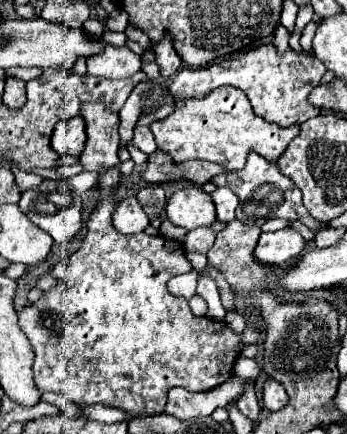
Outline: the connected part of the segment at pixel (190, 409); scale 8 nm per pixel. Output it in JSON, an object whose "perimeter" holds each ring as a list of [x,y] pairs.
{"perimeter":[[[231,376],[223,386],[215,386],[215,390],[205,392],[189,392],[185,388],[171,388],[165,412],[175,414],[177,418],[195,418],[195,416],[211,416],[211,412],[219,406],[227,406],[229,400],[239,398],[243,394],[243,378]]]}

